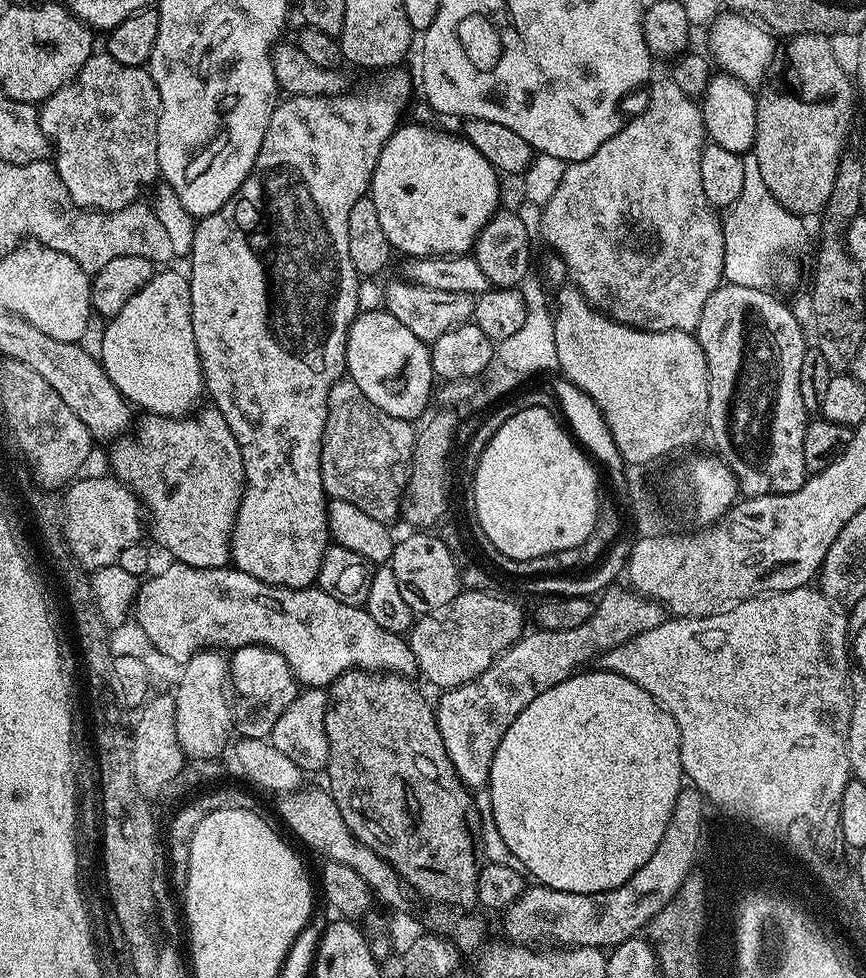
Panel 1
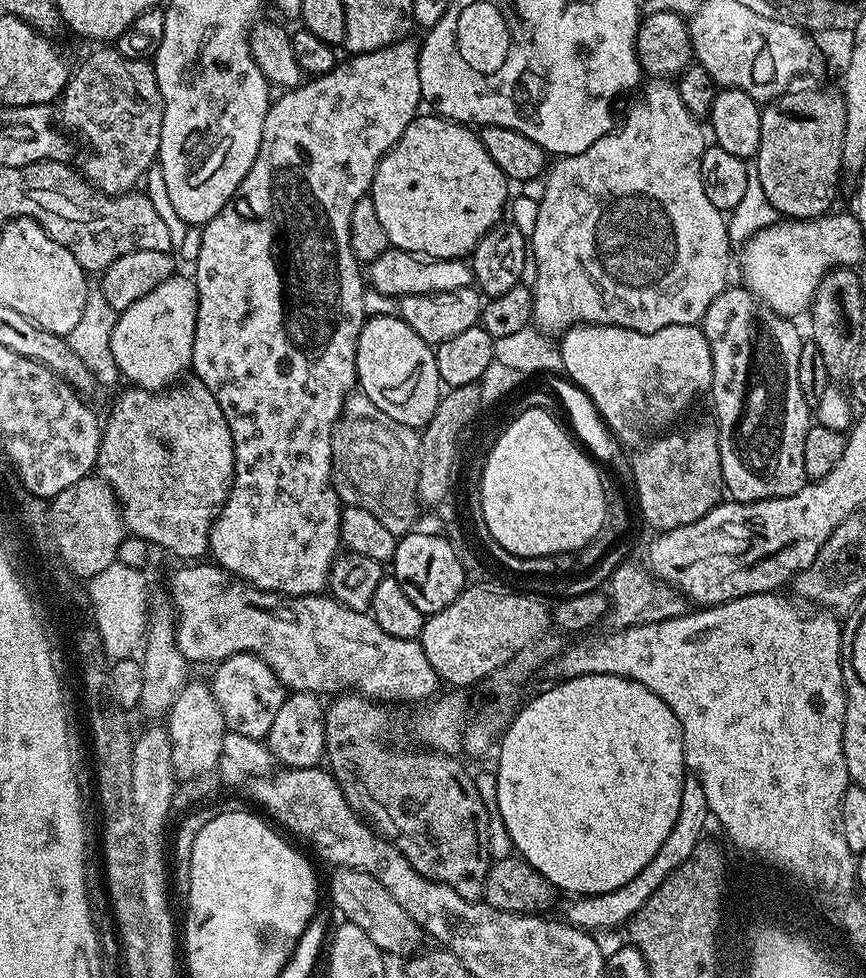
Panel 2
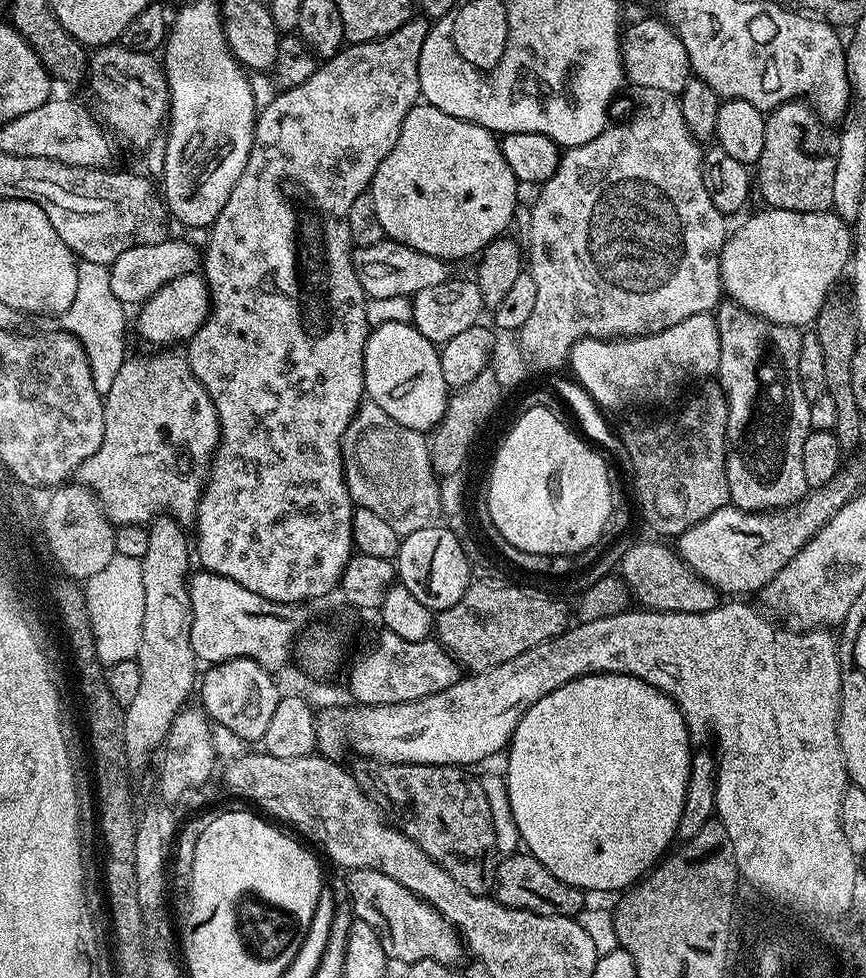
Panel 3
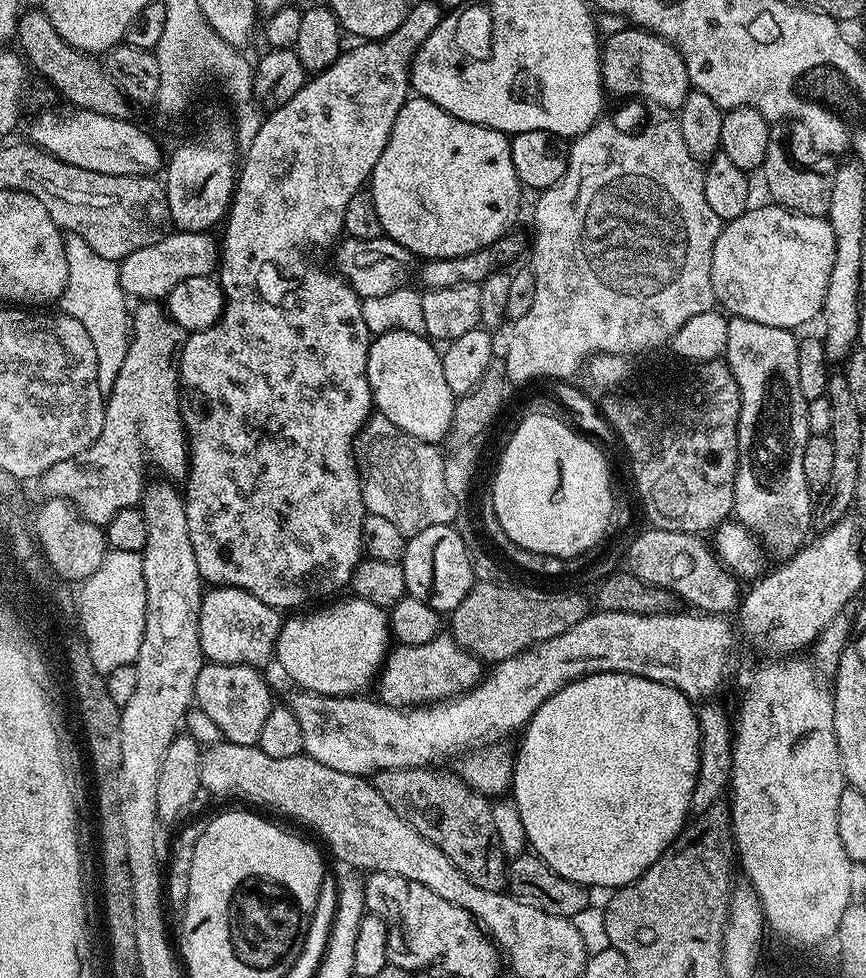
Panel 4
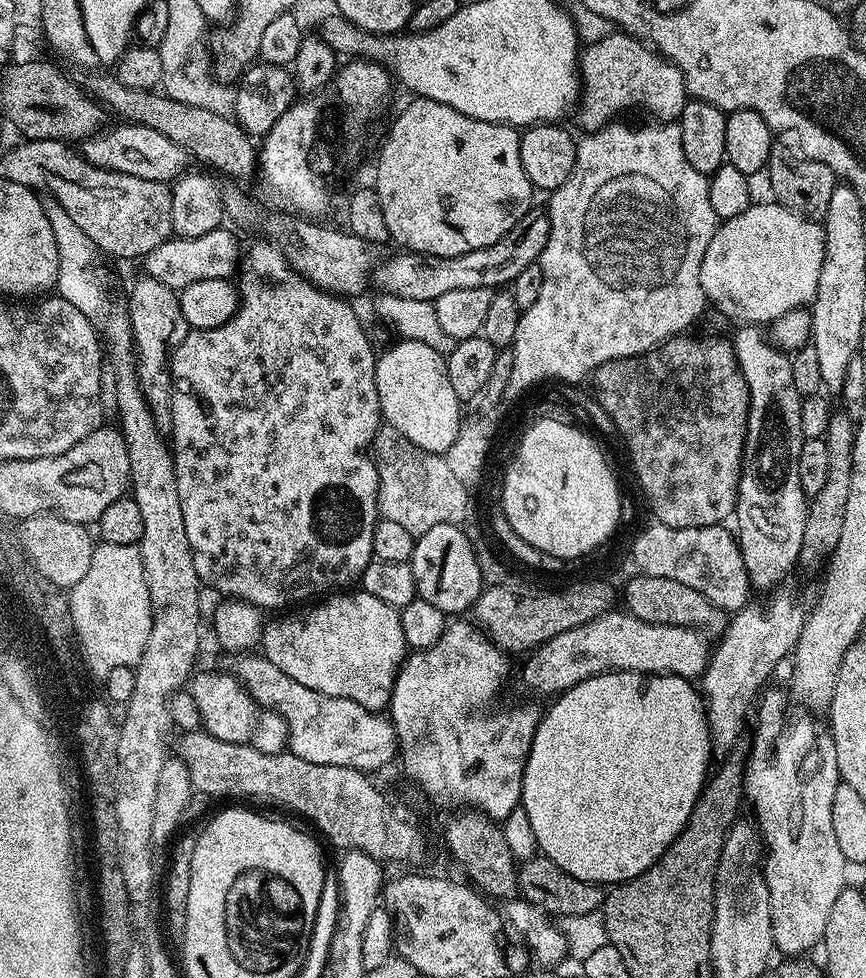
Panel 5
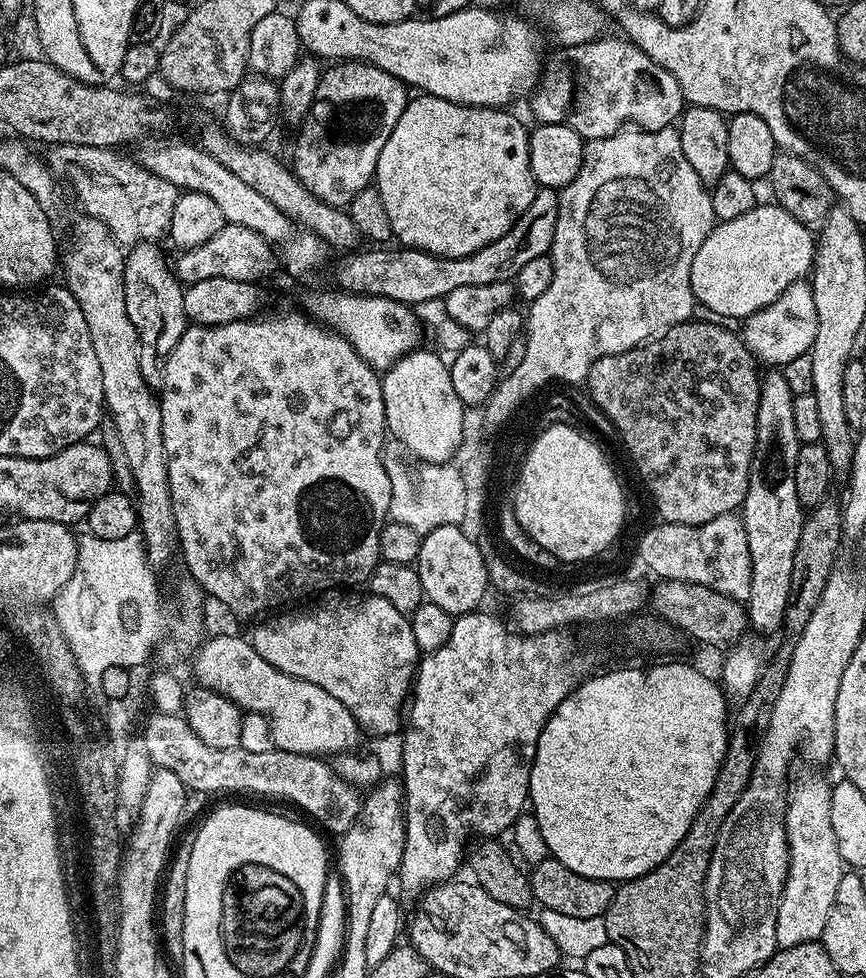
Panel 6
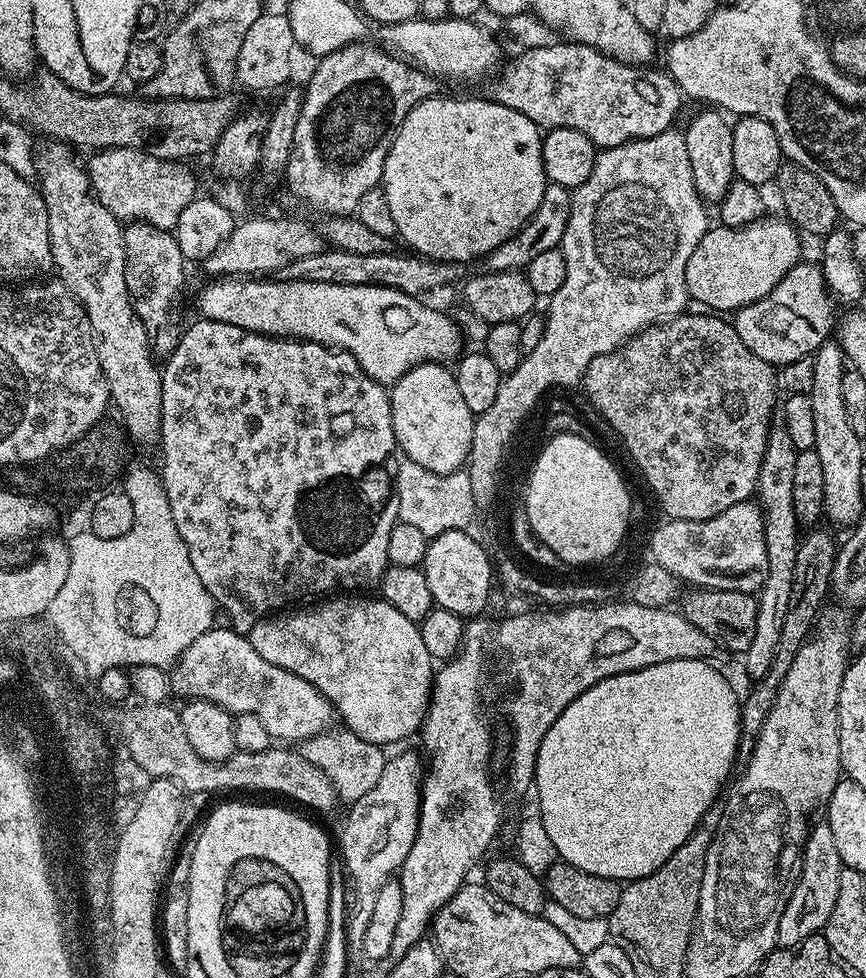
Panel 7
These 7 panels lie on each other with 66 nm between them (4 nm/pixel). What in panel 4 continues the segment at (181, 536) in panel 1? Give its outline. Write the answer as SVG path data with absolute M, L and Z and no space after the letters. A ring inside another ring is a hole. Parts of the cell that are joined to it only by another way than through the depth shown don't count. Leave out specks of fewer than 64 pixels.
M146 300L130 316L128 353L118 371L114 388L104 402L102 434L82 454L50 466L39 477L44 496L66 500L90 523L108 524L118 510L137 507L146 491L144 467L148 460L172 482L188 479L190 441L186 416L180 413L180 374L177 357L186 333L170 319L163 303Z

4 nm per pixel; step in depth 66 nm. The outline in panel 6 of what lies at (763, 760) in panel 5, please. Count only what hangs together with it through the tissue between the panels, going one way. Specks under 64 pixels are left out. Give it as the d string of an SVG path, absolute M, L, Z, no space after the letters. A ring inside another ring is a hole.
M800 776L796 785L791 785L786 796L786 807L782 813L784 829L788 835L788 877L780 895L778 918L776 919L776 942L780 948L819 941L823 927L827 924L830 910L836 904L839 880L846 871L844 859L838 854L838 842L834 839L834 826L830 826L830 794L832 784L820 776Z

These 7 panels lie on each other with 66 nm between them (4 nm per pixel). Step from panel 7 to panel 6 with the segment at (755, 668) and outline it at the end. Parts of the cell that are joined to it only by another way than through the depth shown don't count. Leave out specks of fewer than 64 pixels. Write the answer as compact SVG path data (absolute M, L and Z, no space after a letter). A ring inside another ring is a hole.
M768 370L760 381L760 402L758 404L758 434L752 455L752 465L748 475L748 493L742 505L742 519L750 546L752 559L752 577L750 594L746 601L749 625L760 628L772 628L783 625L786 606L790 598L790 574L794 574L794 550L798 550L798 534L802 534L802 522L806 510L798 502L794 490L794 462L798 462L800 439L798 430L794 430L794 402L790 386L786 386L783 371Z

